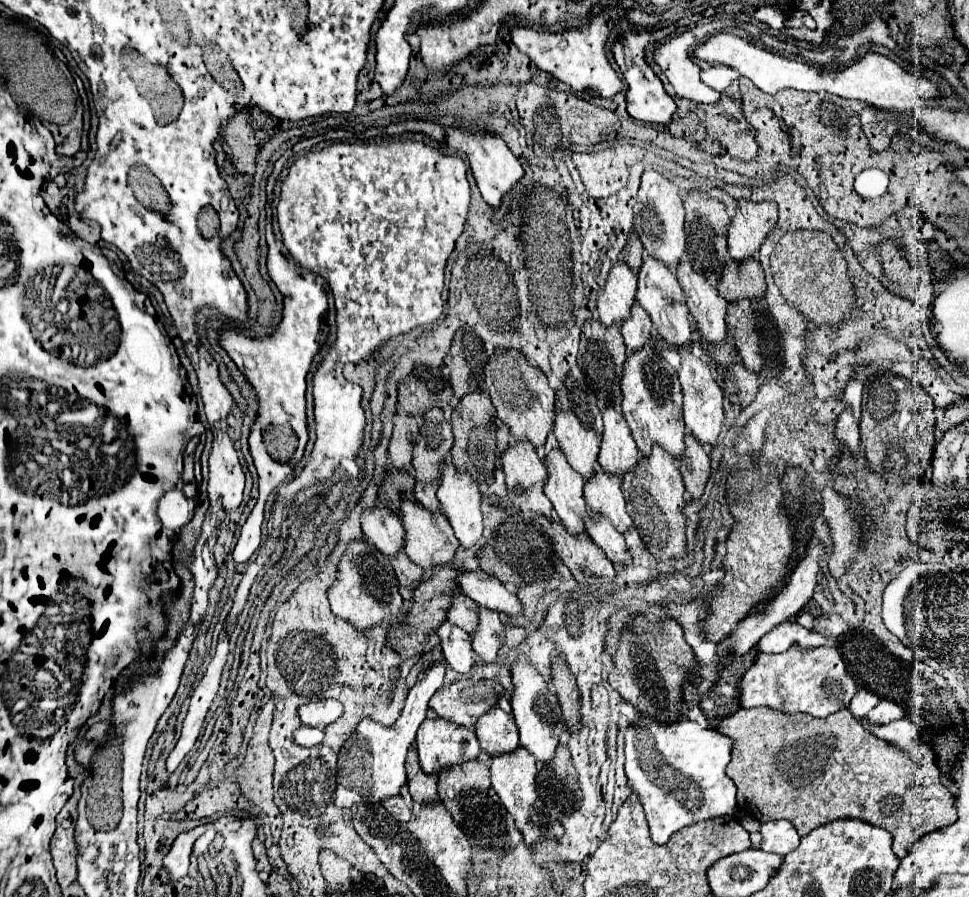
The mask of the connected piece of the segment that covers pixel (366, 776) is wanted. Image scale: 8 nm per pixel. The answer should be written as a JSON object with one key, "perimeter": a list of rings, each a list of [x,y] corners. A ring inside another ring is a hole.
{"perimeter":[[[435,665],[431,669],[423,669],[419,673],[417,685],[409,691],[401,717],[391,725],[383,727],[371,719],[363,719],[357,725],[357,731],[351,739],[343,745],[339,753],[339,769],[337,769],[337,791],[335,791],[335,805],[337,807],[351,807],[359,801],[383,801],[385,797],[399,795],[401,785],[407,781],[405,775],[405,759],[415,741],[419,725],[425,721],[427,703],[435,695],[435,691],[443,685],[445,667]]]}

